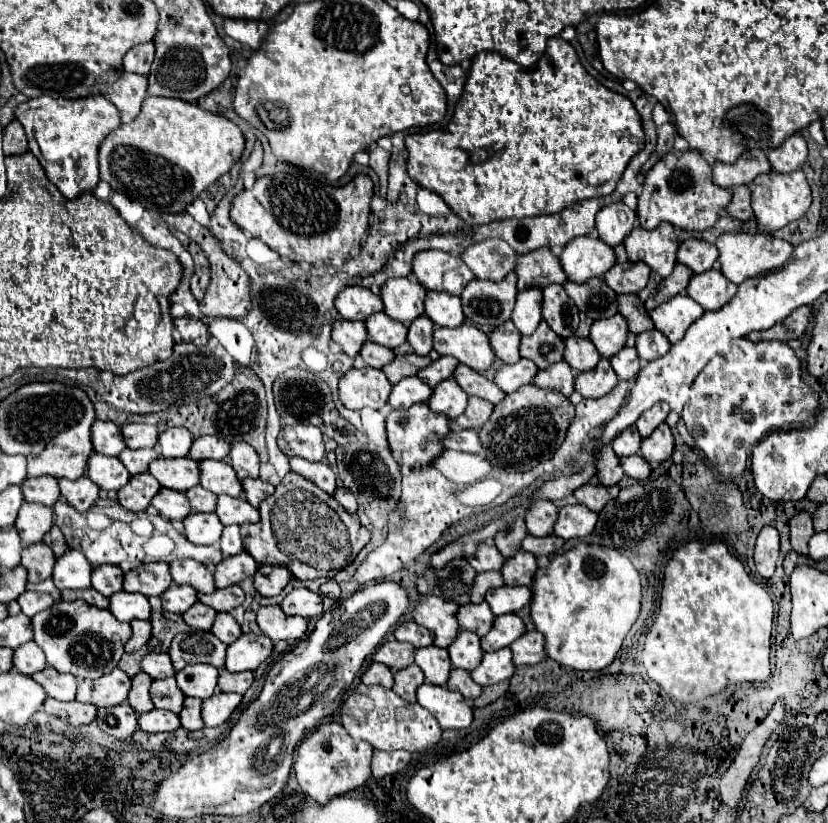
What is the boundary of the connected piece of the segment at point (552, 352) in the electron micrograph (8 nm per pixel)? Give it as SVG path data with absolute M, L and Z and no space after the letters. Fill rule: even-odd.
M543 321L537 331L521 339L521 357L533 359L537 367L549 367L563 359L565 345L563 339Z

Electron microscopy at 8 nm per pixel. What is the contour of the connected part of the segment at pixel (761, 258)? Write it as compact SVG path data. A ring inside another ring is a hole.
M725 233L717 239L717 249L719 249L719 263L721 263L721 271L725 273L725 277L733 283L743 283L749 277L761 275L761 273L769 273L777 267L783 267L783 263L787 261L787 257L793 255L793 245L785 239L777 239L773 235L765 235L765 233Z

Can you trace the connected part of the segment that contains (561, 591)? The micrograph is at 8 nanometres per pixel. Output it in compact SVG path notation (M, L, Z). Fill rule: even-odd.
M577 545L561 555L555 555L545 569L535 573L531 617L535 629L545 635L545 651L557 663L577 671L601 671L619 653L623 639L637 621L641 611L641 579L637 569L625 555L599 545Z

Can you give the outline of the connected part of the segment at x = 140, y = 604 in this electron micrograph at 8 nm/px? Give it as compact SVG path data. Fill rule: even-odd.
M119 591L119 593L115 593L109 601L111 601L109 611L111 611L119 621L123 621L123 623L131 623L133 619L149 621L151 605L149 605L149 601L147 601L145 595Z

